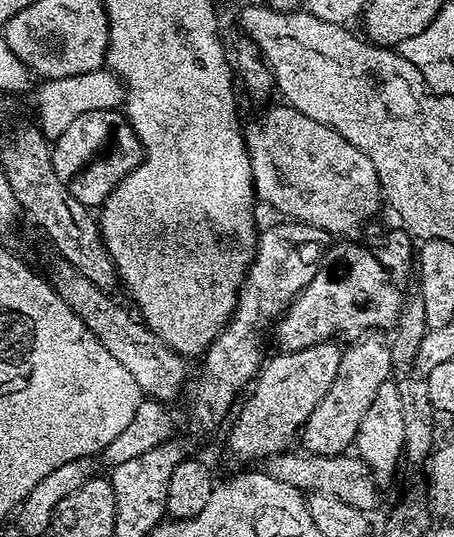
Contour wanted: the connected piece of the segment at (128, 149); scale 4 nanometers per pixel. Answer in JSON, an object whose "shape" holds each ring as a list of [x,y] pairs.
{"shape":[[[90,110],[70,126],[51,145],[52,161],[58,178],[64,180],[66,190],[78,198],[80,204],[85,204],[89,210],[96,210],[144,159],[144,149],[135,130],[128,123],[127,116],[120,110]]]}

